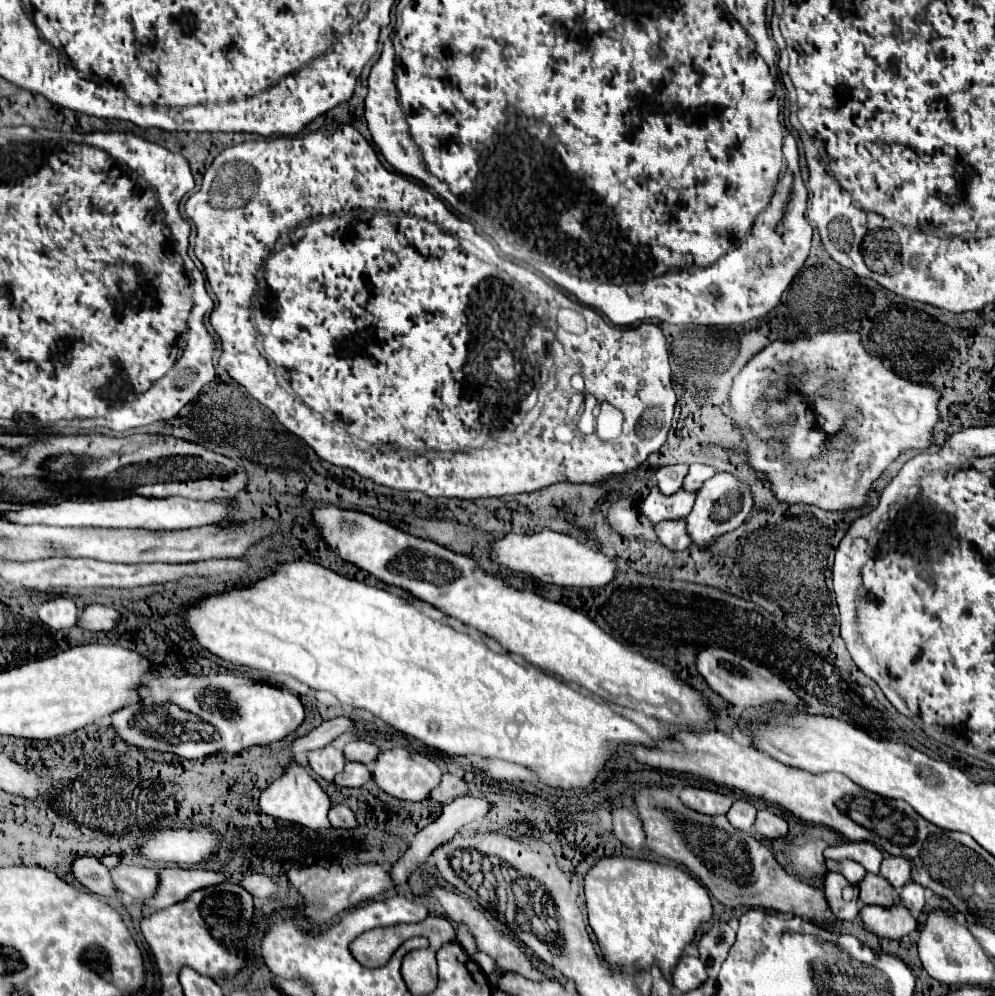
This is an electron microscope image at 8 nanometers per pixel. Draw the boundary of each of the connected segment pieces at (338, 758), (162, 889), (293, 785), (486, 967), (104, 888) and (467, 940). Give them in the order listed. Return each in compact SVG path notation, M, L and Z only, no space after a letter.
M326 745L322 749L316 749L308 755L308 763L310 767L324 777L326 781L332 781L346 765L346 757L342 753L342 749L336 749L332 745Z
M164 867L158 869L158 891L148 897L144 903L150 911L166 909L178 901L184 901L186 895L190 895L196 889L202 889L206 885L218 885L224 877L214 871L206 869L184 869L184 867Z
M292 763L286 769L286 773L280 779L276 779L260 797L260 809L266 815L272 815L282 821L292 821L292 823L302 825L312 831L320 831L320 829L330 827L330 821L328 821L330 807L332 807L332 803L330 803L328 795L320 789L320 785L298 763Z
M478 951L474 957L472 957L478 965L480 965L480 969L486 973L486 975L490 975L494 969L496 969L496 963L494 963L494 959L490 957L490 955L486 955L486 953L482 953L482 951Z
M76 857L70 865L72 875L92 893L102 897L112 897L114 885L110 881L110 871L96 857Z
M460 923L458 927L456 927L456 941L466 949L466 953L472 957L474 953L476 953L476 943L474 943L474 937L472 937L472 933L470 933L470 929L464 925L464 923Z

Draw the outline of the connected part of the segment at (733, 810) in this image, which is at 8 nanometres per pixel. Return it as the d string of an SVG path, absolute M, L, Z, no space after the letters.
M736 799L728 811L728 819L730 823L736 827L736 829L742 829L742 831L748 831L752 829L752 823L754 823L754 817L756 815L756 807L746 801L746 799Z

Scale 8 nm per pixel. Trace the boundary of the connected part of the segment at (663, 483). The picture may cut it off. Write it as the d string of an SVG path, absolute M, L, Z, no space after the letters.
M668 465L656 471L656 485L662 495L674 495L682 487L682 477L688 465Z

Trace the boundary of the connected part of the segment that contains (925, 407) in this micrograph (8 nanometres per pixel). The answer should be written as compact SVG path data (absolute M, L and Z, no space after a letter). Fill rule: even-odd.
M824 331L794 341L774 341L756 353L734 377L728 403L722 413L732 419L744 435L746 463L756 471L760 481L770 481L779 502L792 507L798 503L816 505L824 511L860 509L868 503L868 491L886 467L908 449L928 449L934 443L934 427L940 419L938 401L942 393L932 383L912 383L906 377L884 367L880 357L872 357L856 331ZM772 437L786 443L784 455L798 467L784 465L784 455L772 451Z

